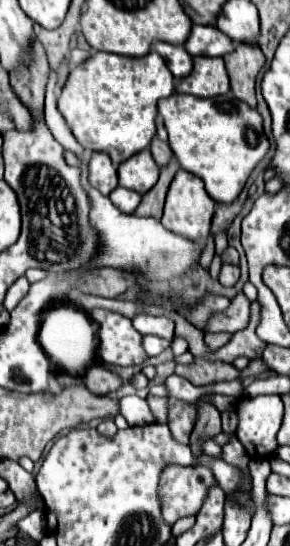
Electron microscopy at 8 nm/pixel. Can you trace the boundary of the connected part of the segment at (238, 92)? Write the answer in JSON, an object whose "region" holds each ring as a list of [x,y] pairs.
{"region":[[[237,44],[235,50],[231,54],[227,54],[223,60],[225,60],[227,72],[229,72],[231,92],[239,100],[243,100],[255,108],[257,106],[255,80],[265,64],[265,56],[263,56],[261,48],[251,46],[251,44]]]}

